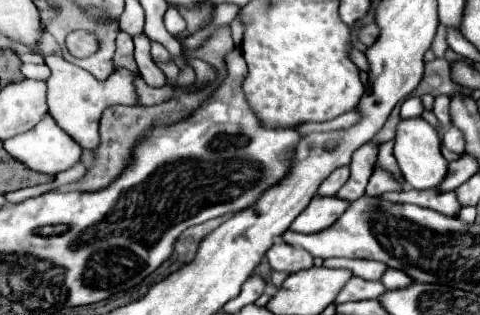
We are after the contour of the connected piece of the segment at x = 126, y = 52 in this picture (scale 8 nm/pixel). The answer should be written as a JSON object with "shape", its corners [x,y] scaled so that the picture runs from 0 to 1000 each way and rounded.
{"shape":[[[265,102],[244,108],[244,165],[240,165],[240,216],[269,216],[285,222],[281,184],[277,184],[277,127]]]}

